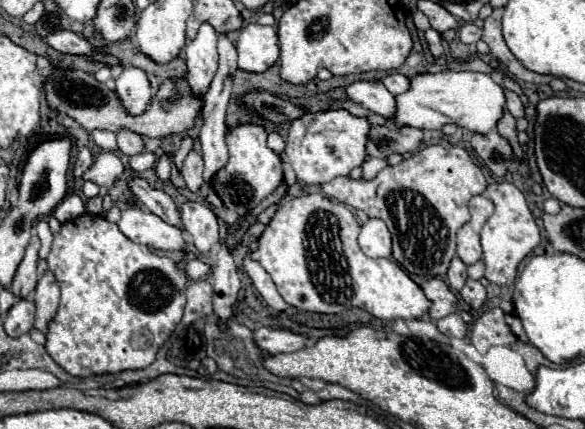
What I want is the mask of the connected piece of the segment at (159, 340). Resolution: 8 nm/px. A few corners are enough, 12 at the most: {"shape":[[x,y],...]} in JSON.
{"shape":[[83,214],[47,262],[65,372],[139,370],[181,322],[171,258]]}

